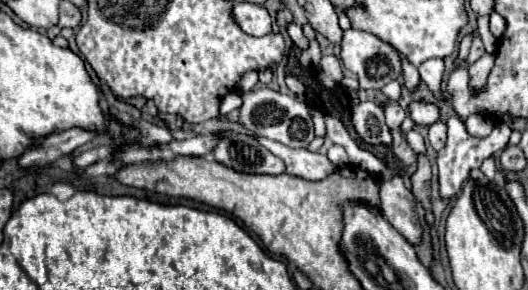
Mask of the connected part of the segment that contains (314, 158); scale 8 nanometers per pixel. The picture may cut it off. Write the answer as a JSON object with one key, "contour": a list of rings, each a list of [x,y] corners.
{"contour":[[[256,136],[258,144],[262,144],[266,150],[270,150],[274,156],[282,158],[286,162],[286,172],[304,180],[324,180],[334,166],[330,164],[330,160],[320,154],[320,152],[308,152],[308,150],[296,150],[296,148],[288,148],[280,142]]]}

